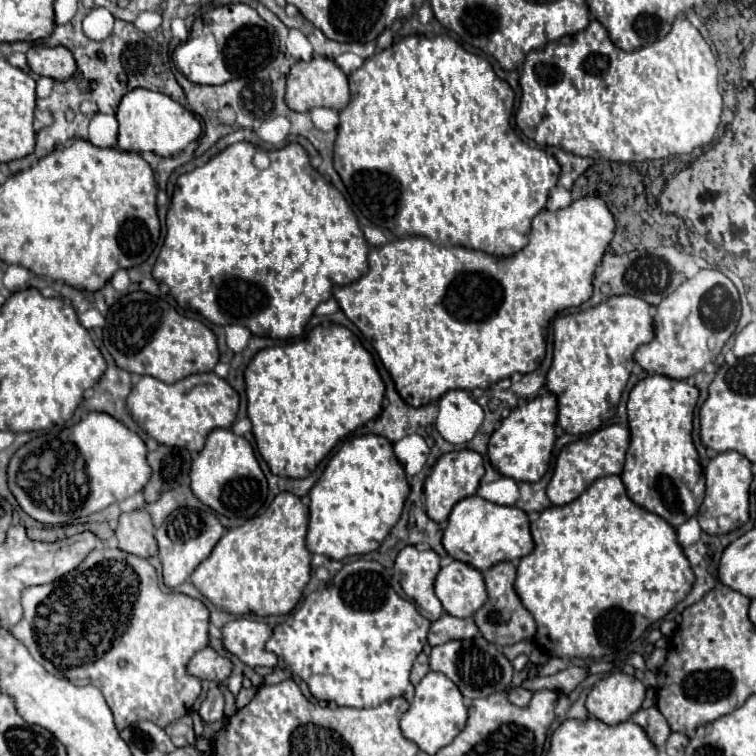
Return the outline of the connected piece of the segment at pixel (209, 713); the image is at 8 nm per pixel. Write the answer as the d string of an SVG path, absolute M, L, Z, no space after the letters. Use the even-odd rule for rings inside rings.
M216 685L210 687L208 697L204 699L198 713L206 723L216 723L216 721L220 721L224 717L224 697L222 697L222 693L220 693L220 689Z

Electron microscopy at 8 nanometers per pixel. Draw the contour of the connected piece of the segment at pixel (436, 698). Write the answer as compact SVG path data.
M430 671L418 685L416 695L410 703L410 709L402 715L400 727L406 739L414 741L424 753L436 755L438 749L446 747L466 725L468 709L464 705L464 697L460 689L442 673Z

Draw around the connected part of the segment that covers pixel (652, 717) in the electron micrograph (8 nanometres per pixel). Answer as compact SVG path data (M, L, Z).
M656 707L638 709L638 713L632 715L632 721L638 723L648 733L648 737L652 739L652 743L656 747L660 747L670 735L670 727L666 725L666 719L662 717L662 713Z

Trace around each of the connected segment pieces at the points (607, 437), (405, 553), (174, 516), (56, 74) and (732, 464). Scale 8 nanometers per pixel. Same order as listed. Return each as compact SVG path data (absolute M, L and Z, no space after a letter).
M608 425L604 429L594 431L588 437L582 437L574 443L568 443L556 461L556 471L552 475L552 481L548 485L548 499L554 505L566 505L582 495L596 479L606 475L620 475L624 469L624 457L630 443L630 431L624 425Z
M408 545L398 553L394 571L400 573L400 583L408 599L412 599L432 621L442 617L442 603L434 595L434 579L440 571L438 553L432 549L420 551L418 547Z
M204 505L202 509L198 507L180 507L176 511L172 511L166 521L160 525L160 529L156 531L156 539L158 539L158 547L160 547L160 561L164 567L164 583L174 589L178 585L182 585L184 581L188 581L188 577L192 575L192 571L212 553L212 549L216 547L216 543L220 541L220 537L224 535L224 527L218 521L214 509L210 509L208 505Z
M44 45L30 47L26 57L28 57L28 67L34 73L52 77L56 81L66 81L76 71L76 61L74 61L72 53L62 45L58 45L58 47L44 47Z
M726 451L710 459L706 467L706 499L714 501L714 507L706 513L706 503L698 509L698 523L708 535L726 535L744 525L750 517L750 483L752 483L752 463L736 451Z

